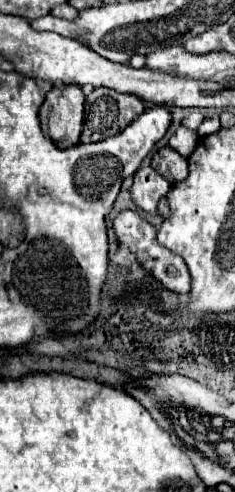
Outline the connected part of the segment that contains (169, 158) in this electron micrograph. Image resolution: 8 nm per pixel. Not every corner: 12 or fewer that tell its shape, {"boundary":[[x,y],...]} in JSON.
{"boundary":[[171,146],[153,154],[151,166],[169,184],[187,176],[187,158]]}

